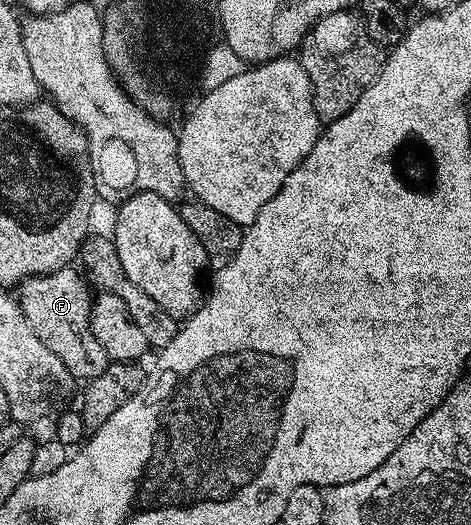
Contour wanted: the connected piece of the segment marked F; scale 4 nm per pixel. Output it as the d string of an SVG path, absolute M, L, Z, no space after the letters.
M69 266L59 268L56 272L51 272L49 276L32 276L25 280L18 288L18 299L22 314L26 314L26 322L30 322L30 330L50 346L50 350L62 360L62 366L70 370L70 374L77 381L87 382L93 380L98 374L102 374L110 363L106 350L98 346L98 338L94 338L94 330L90 330L90 310L92 309L93 293L88 292L90 284L79 271L75 272L75 267Z

